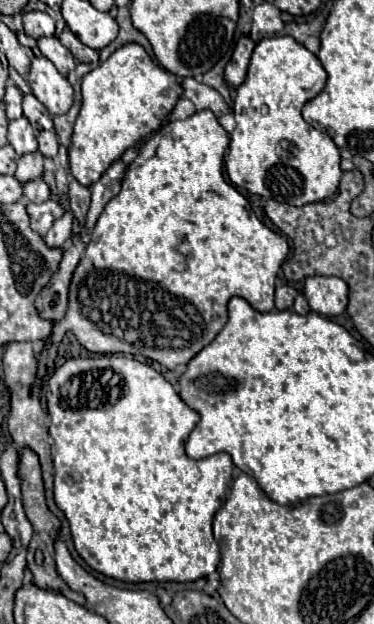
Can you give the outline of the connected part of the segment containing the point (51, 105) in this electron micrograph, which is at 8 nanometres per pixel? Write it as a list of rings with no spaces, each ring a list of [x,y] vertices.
[[[45,56],[33,58],[31,68],[33,68],[29,74],[29,86],[33,86],[31,92],[45,104],[45,108],[49,108],[53,116],[65,114],[73,104],[73,88],[69,80],[63,74],[59,74],[53,62],[47,60]]]

